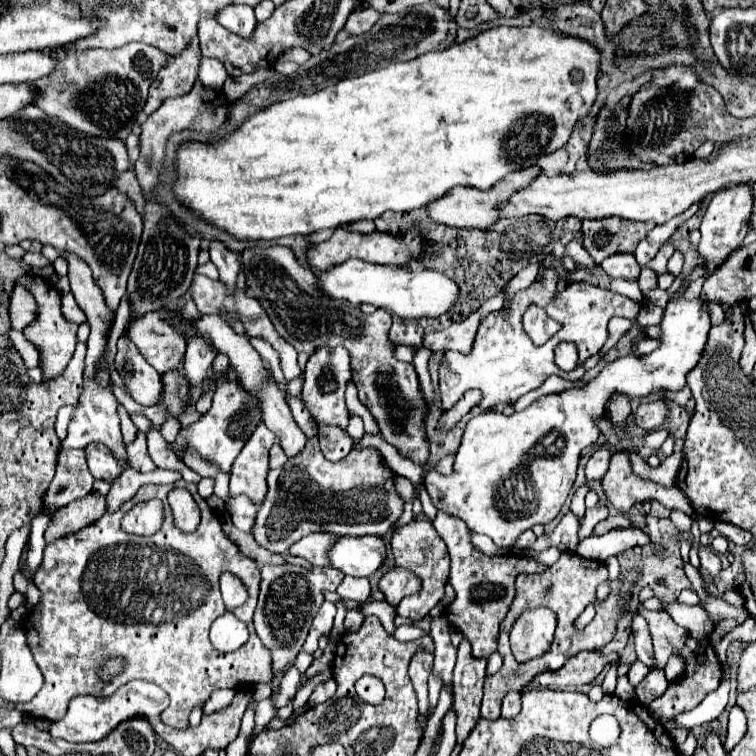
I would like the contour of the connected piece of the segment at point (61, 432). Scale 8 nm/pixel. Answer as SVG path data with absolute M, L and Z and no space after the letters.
M63 406L63 410L59 410L59 414L57 414L55 432L57 432L59 440L63 440L67 436L67 424L69 424L69 418L71 418L73 410L75 410L75 406Z

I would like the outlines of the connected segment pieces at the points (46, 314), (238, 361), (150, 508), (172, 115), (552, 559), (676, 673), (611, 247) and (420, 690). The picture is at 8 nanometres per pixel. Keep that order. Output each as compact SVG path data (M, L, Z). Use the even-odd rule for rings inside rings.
M23 276L23 278L19 278L19 284L25 284L25 286L33 292L33 296L35 296L35 300L37 300L37 306L39 306L39 310L37 310L37 320L35 320L31 326L27 326L27 328L23 330L23 334L25 334L25 336L39 348L39 352L41 352L41 368L43 368L43 372L45 372L45 380L53 380L53 378L57 378L57 376L65 370L67 362L71 360L71 356L73 356L73 352L75 352L77 326L71 324L71 322L67 322L67 320L63 318L63 314L61 314L61 296L59 296L59 292L57 292L51 284L47 284L43 278Z
M203 316L203 318L199 320L199 330L201 330L203 334L211 336L213 346L215 346L217 352L223 352L223 354L229 356L231 368L235 370L235 374L237 374L239 382L243 384L243 388L249 390L249 392L259 400L261 412L263 412L263 424L265 424L271 432L275 432L275 436L279 438L279 444L281 444L281 448L285 450L287 458L295 458L297 454L301 454L301 450L303 450L307 438L305 438L305 434L301 432L301 428L295 424L295 420L293 420L293 416L291 416L291 410L289 410L289 406L287 406L285 394L283 394L283 392L279 390L279 386L269 378L269 372L265 370L263 360L259 358L257 350L249 344L249 338L235 334L235 330L233 330L223 318L219 318L219 316Z
M153 498L141 504L135 504L121 520L121 528L135 536L153 536L163 522L163 504Z
M197 78L191 92L179 98L167 98L167 102L163 102L163 106L159 106L159 110L145 120L141 126L141 154L135 162L137 178L145 192L149 192L159 180L159 170L165 156L165 140L171 132L185 128L195 128L197 132L215 132L227 120L227 98L223 96L223 90L207 90L207 86L203 86Z
M549 548L543 552L535 553L532 550L530 550L530 556L532 558L535 558L536 560L539 560L543 564L547 566L551 566L554 564L560 557L560 550L558 548Z
M671 656L671 658L667 660L667 666L665 666L663 670L665 670L667 680L671 682L671 680L675 680L675 678L683 676L683 660L681 660L679 656Z
M583 220L583 226L593 228L593 236L585 236L585 246L593 254L593 260L601 264L607 256L613 256L617 252L635 252L639 240L643 240L657 224Z
M419 652L413 656L411 664L409 664L409 678L413 682L413 688L417 692L419 698L419 714L423 718L429 716L429 698L427 698L427 676L433 670L433 654L425 654Z

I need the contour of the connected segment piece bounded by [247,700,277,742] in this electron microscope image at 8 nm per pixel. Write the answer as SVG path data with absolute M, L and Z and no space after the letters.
M261 700L261 702L257 704L257 710L255 710L255 728L253 728L253 732L249 734L247 742L251 742L255 736L259 736L259 732L265 732L267 724L269 724L271 718L275 716L275 712L277 712L277 710L273 708L271 700Z

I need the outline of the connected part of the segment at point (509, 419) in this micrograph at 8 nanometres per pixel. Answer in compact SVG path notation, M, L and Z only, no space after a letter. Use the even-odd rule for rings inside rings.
M703 298L671 300L665 307L665 316L661 320L659 346L651 354L639 358L637 356L619 358L607 364L597 378L589 380L587 386L571 388L561 394L543 396L525 410L515 412L511 416L505 416L501 412L485 412L473 416L465 426L461 446L453 460L453 472L449 476L443 476L437 470L429 470L425 476L427 492L435 508L463 520L471 532L485 534L499 546L511 546L519 538L519 534L525 532L527 528L533 528L535 524L551 522L561 512L573 488L581 450L597 440L599 430L595 420L605 416L607 400L615 392L625 394L627 398L643 398L657 390L681 390L686 385L687 374L693 370L693 366L699 362L705 350L709 328L711 322L707 312L707 300Z

